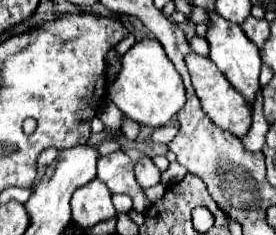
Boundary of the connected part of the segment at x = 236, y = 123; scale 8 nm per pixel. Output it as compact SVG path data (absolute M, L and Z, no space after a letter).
M188 55L186 57L186 65L188 71L192 75L192 85L202 101L204 111L208 113L208 117L222 129L228 129L230 133L234 133L236 137L244 137L250 131L252 125L252 107L248 105L248 101L244 101L242 93L238 93L238 89L232 89L230 81L216 69L214 61L210 57L202 57L202 55Z

